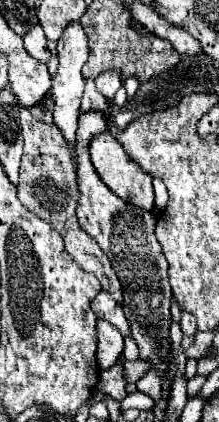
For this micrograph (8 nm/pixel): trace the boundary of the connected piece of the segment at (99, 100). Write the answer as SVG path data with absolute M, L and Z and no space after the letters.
M91 78L85 80L85 92L83 92L83 100L81 100L81 110L101 110L105 112L107 120L111 120L109 116L109 102L105 96L101 96L101 92L97 92L95 82Z

